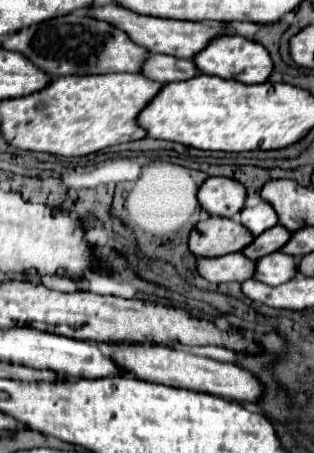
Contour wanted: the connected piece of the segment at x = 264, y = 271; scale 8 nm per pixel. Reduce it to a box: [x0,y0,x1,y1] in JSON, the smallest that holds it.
[253,252,297,286]

